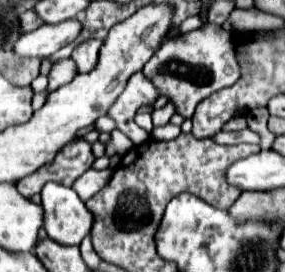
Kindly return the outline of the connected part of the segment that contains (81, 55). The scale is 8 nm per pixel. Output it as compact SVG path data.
M89 39L89 41L83 41L81 45L75 47L71 59L77 65L77 73L89 73L97 65L97 55L99 55L101 45L103 45L103 41Z

